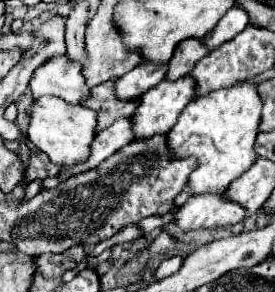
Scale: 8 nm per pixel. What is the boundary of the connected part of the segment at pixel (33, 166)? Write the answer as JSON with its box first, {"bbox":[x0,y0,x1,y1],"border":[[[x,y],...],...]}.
{"bbox":[20,152,60,186],"border":[[[43,152],[30,154],[29,165],[26,168],[26,176],[20,182],[20,186],[30,184],[32,180],[44,180],[50,176],[56,176],[60,172],[58,164],[53,164]]]}

